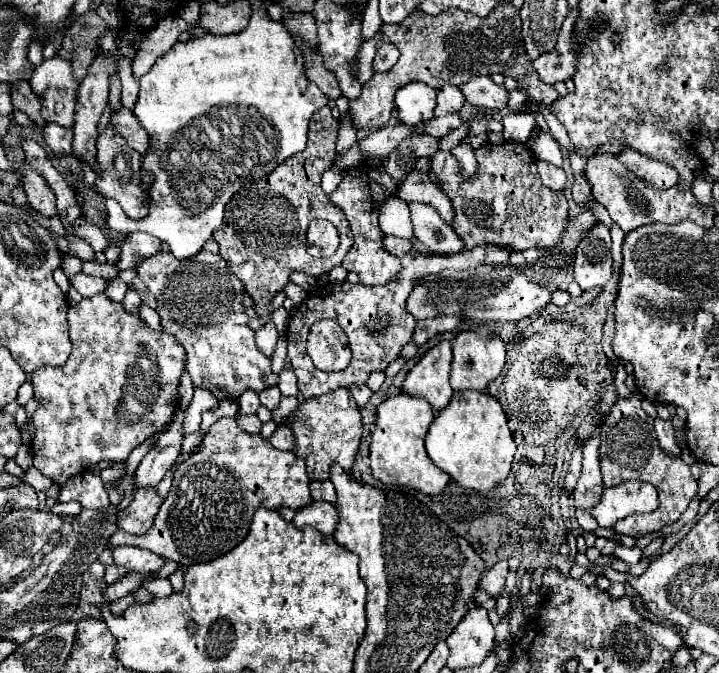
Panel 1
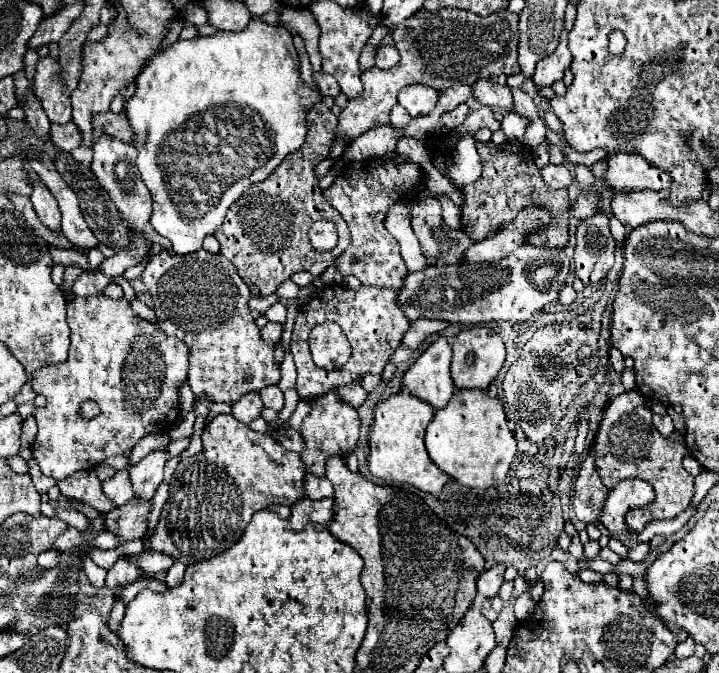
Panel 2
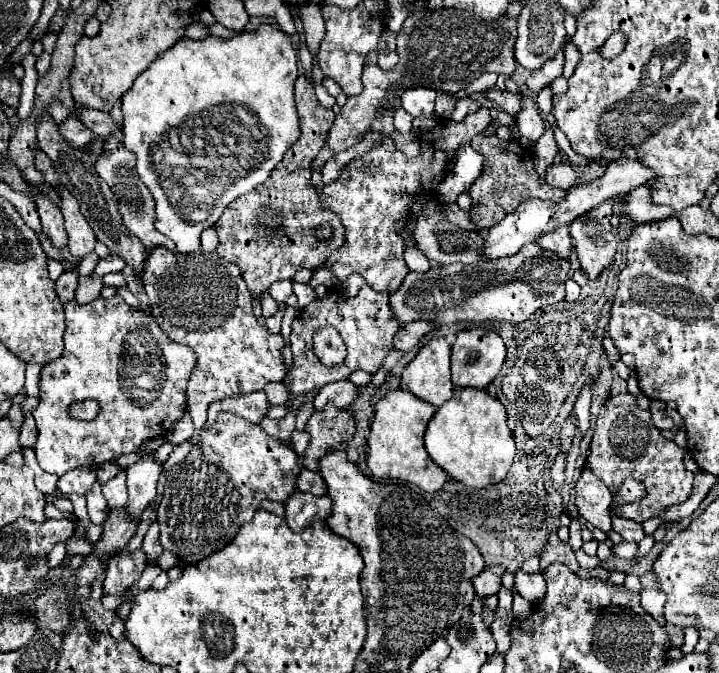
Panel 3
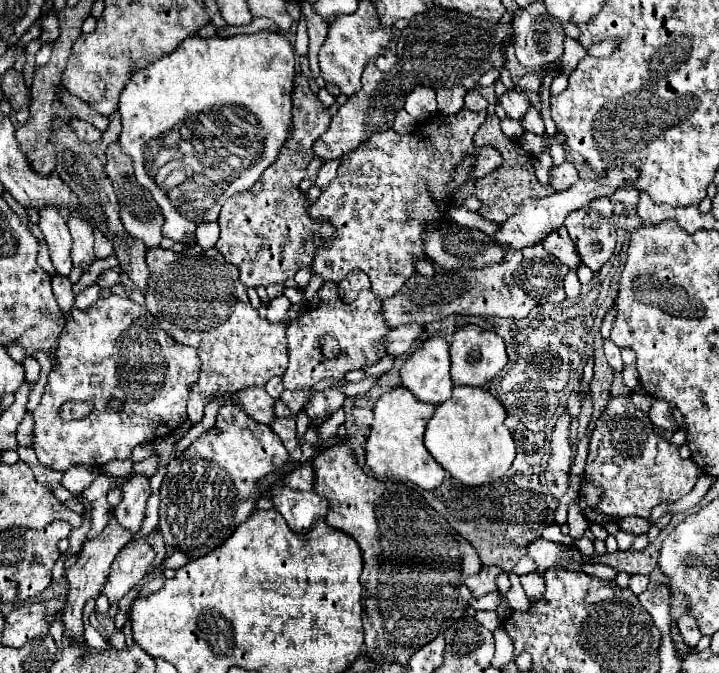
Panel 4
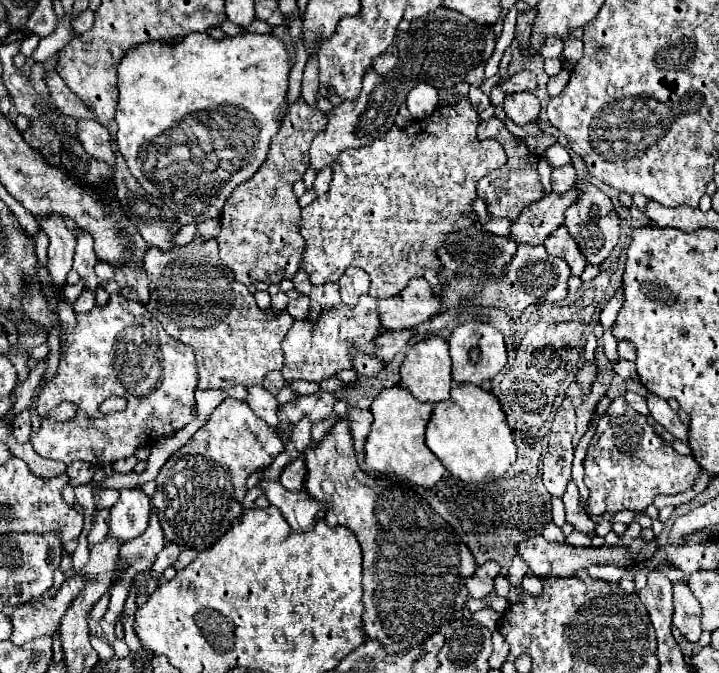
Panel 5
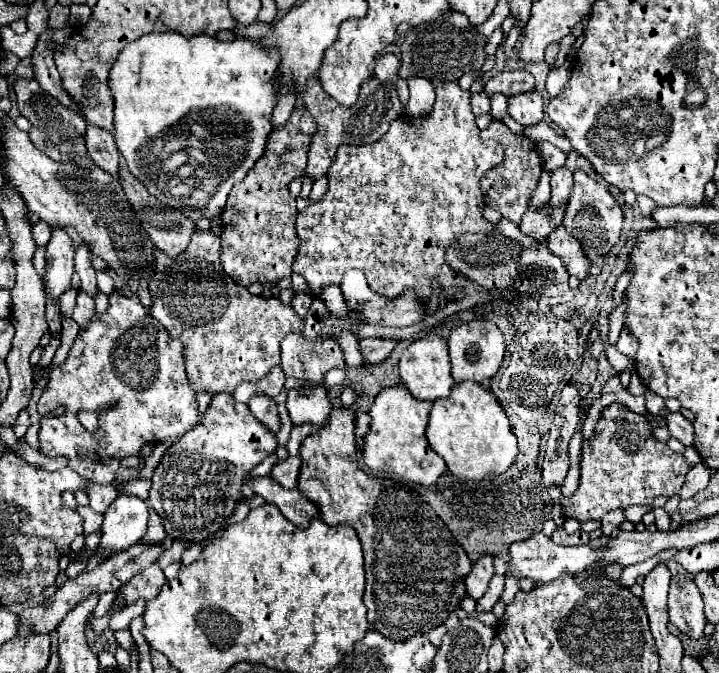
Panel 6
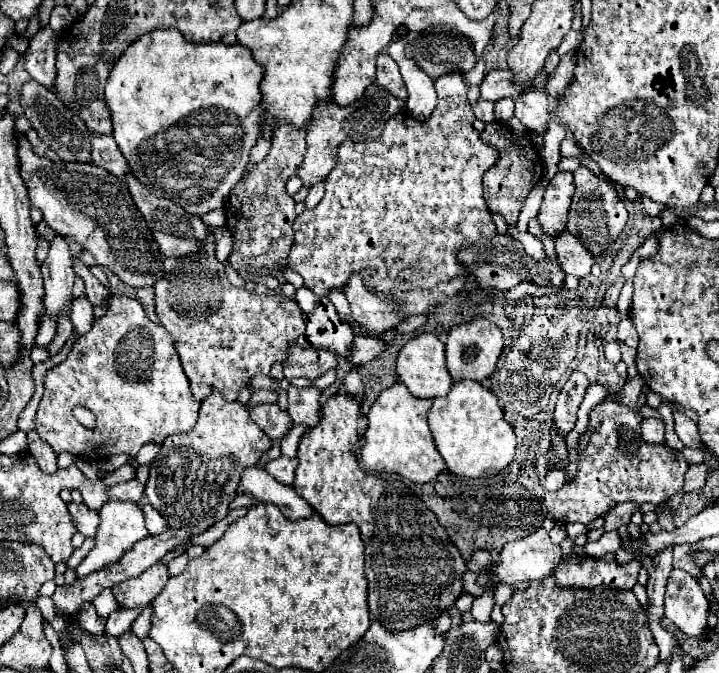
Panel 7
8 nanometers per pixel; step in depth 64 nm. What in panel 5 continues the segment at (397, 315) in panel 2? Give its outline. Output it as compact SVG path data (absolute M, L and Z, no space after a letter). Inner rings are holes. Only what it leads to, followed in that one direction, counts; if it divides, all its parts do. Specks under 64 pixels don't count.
M364 294L360 296L358 304L338 304L338 306L322 306L316 322L310 318L296 320L292 324L292 330L286 334L282 342L282 350L286 356L282 376L286 384L294 380L306 380L306 382L322 382L324 378L332 378L338 370L352 368L352 348L358 354L376 356L374 354L374 338L380 334L380 316L376 308L376 298Z

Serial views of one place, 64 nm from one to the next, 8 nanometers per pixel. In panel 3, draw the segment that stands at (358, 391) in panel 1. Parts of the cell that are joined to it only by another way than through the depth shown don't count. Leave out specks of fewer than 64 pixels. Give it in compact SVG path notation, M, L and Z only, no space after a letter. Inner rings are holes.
M332 382L332 384L326 384L314 398L314 408L322 410L326 406L326 400L334 402L338 408L348 408L354 398L358 396L358 388L352 384L352 382Z

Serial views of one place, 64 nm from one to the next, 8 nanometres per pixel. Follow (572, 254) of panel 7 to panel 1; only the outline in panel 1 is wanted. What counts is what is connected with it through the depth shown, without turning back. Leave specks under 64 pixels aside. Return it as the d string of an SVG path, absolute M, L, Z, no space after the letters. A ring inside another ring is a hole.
M504 142L500 146L484 144L474 154L478 170L466 180L460 172L460 162L450 152L438 150L432 156L432 172L452 202L452 228L460 240L464 240L464 248L472 250L482 244L492 244L512 252L522 252L528 248L556 246L566 226L568 202L564 192L552 192L540 184L534 154L524 144L512 142Z

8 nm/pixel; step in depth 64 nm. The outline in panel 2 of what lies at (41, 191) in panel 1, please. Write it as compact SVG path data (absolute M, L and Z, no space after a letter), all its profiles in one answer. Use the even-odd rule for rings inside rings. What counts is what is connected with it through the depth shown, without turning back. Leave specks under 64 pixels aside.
M38 180L32 182L30 200L32 200L32 206L34 206L38 218L40 218L50 230L60 232L60 212L58 212L56 198L52 196L52 192L48 192L48 188L46 188L42 182L38 182Z

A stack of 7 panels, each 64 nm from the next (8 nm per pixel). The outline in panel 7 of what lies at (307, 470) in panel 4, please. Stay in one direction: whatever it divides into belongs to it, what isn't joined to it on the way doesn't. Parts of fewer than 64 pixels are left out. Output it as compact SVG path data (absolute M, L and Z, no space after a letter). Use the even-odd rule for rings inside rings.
M280 456L272 462L268 462L268 466L266 466L266 472L272 474L278 482L282 482L286 486L294 484L294 470L296 470L296 458L286 458L286 456Z

